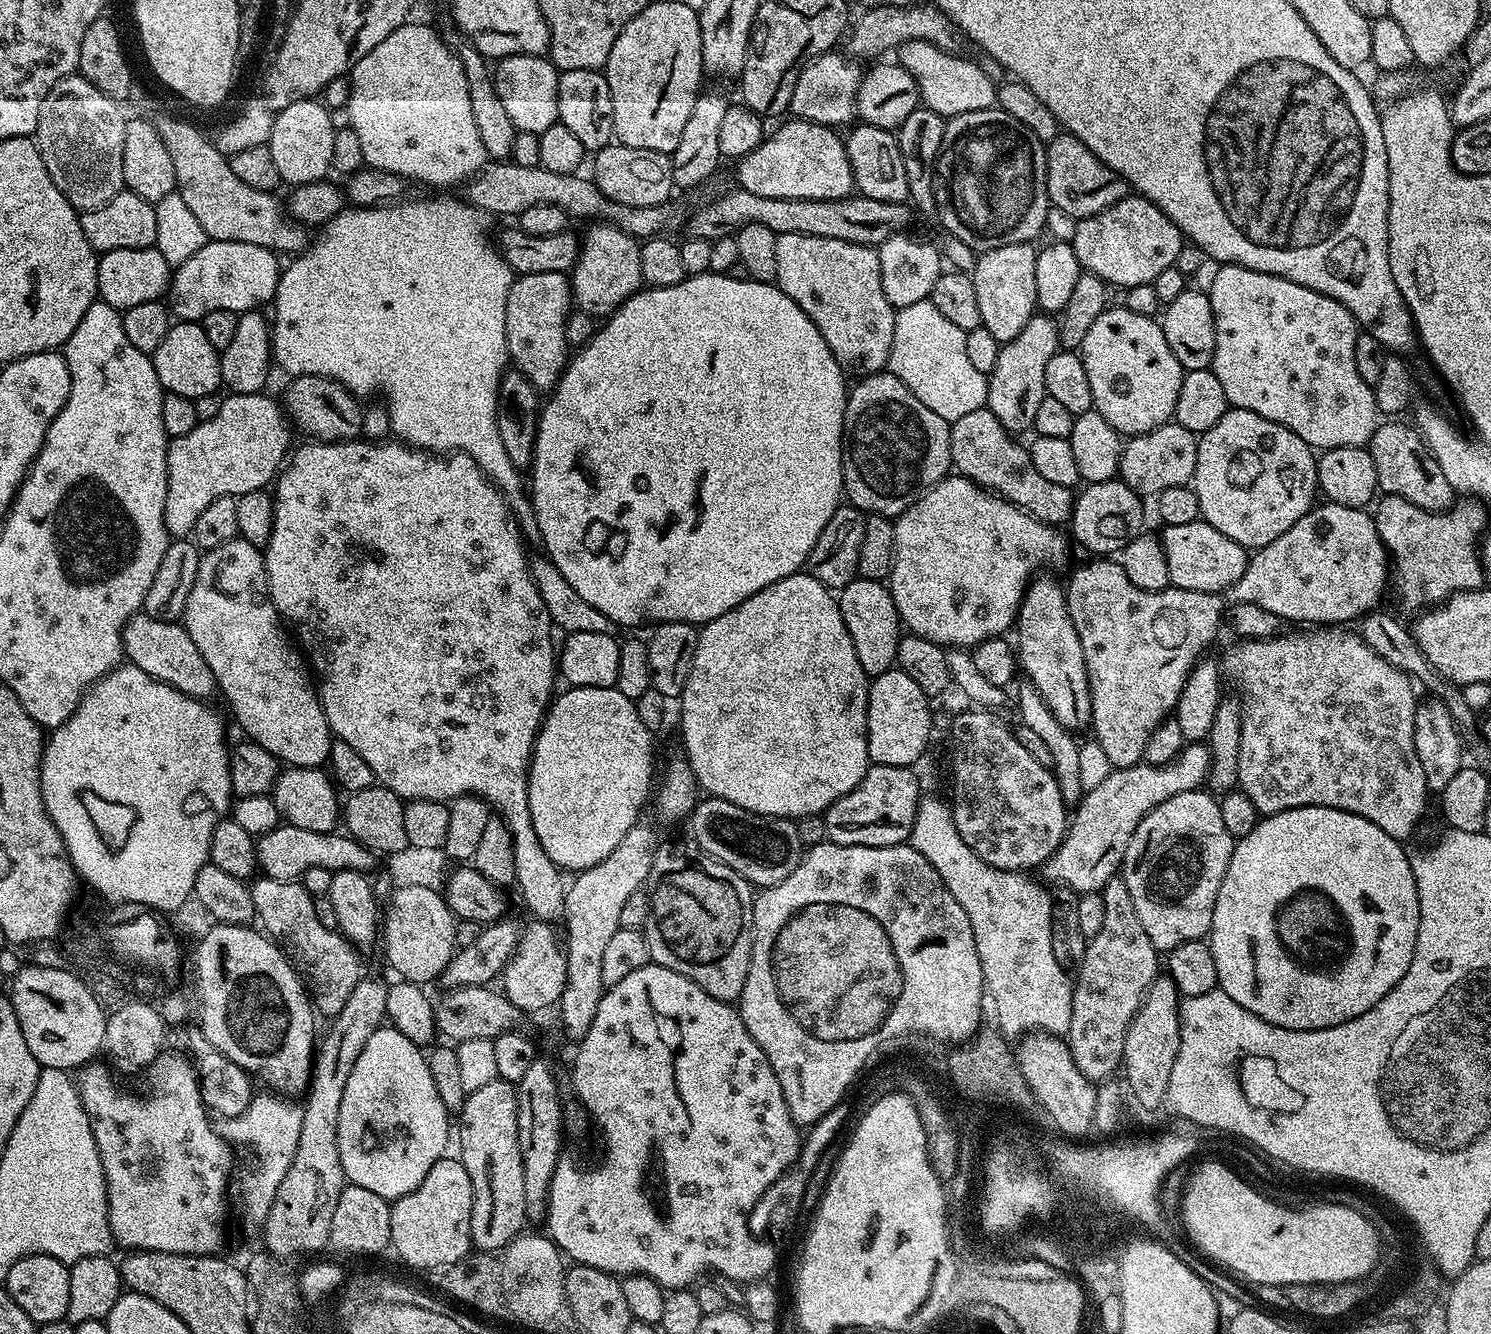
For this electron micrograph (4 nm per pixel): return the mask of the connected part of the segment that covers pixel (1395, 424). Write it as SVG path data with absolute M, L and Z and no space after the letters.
M1392 418L1377 423L1372 438L1366 445L1370 458L1374 458L1377 489L1385 496L1406 498L1406 502L1427 512L1447 509L1453 503L1454 493L1450 482L1446 482L1446 474L1442 474L1442 466L1438 466L1419 431L1411 423L1408 425L1399 424L1400 422L1399 419Z

